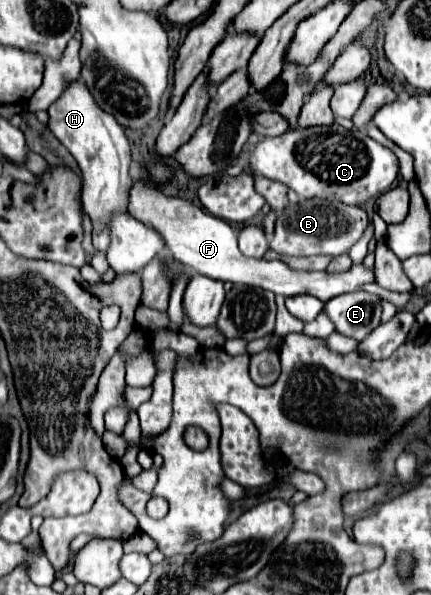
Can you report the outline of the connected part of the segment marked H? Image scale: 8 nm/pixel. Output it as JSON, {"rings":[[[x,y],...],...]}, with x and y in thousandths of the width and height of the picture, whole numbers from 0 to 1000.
{"rings":[[[176,133],[148,146],[144,160],[111,183],[111,193],[116,193],[116,203],[111,203],[116,220],[172,261],[172,267],[181,271],[181,277],[190,284],[190,294],[195,294],[190,345],[218,375],[218,388],[213,388],[218,418],[246,422],[251,408],[255,408],[255,402],[251,402],[255,392],[246,385],[246,375],[260,358],[269,358],[269,355],[292,358],[297,321],[306,311],[306,297],[297,291],[302,244],[292,237],[288,217],[283,217],[283,210],[274,210],[274,203],[255,190],[237,187],[218,173],[218,163],[209,160],[209,153],[190,139],[190,133]]]}

